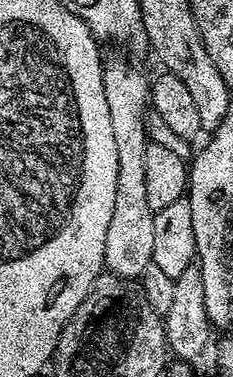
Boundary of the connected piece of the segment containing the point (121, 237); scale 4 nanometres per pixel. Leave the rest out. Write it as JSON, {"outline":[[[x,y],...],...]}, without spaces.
{"outline":[[[114,55],[105,60],[102,68],[104,97],[108,97],[108,113],[112,117],[112,133],[116,137],[116,206],[112,208],[112,221],[108,225],[108,237],[104,241],[105,270],[121,279],[137,280],[154,261],[152,240],[154,213],[148,209],[148,196],[144,186],[144,153],[148,142],[145,119],[150,103],[151,80],[138,67],[126,59]]]}

